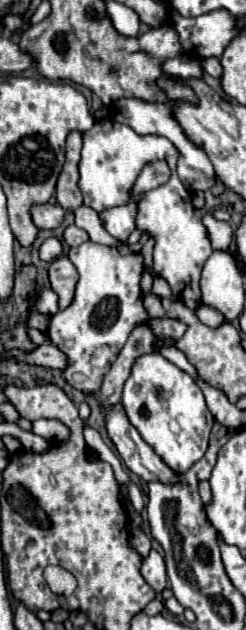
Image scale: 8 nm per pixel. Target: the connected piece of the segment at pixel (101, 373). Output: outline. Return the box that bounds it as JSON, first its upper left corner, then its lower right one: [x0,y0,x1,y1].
[45,241,151,395]

